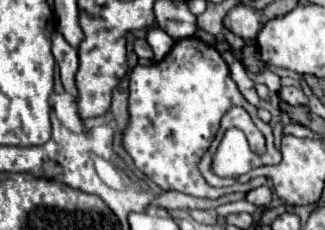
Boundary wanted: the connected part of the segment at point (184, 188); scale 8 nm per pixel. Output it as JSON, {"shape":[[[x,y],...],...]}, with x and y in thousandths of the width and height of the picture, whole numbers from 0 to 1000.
{"shape":[[[566,165],[535,191],[517,243],[474,287],[418,287],[400,322],[394,487],[400,539],[382,574],[382,643],[412,687],[418,722],[474,783],[498,826],[542,826],[585,852],[671,861],[714,835],[769,835],[825,791],[818,765],[782,774],[757,800],[720,800],[702,817],[646,809],[609,739],[609,704],[646,643],[683,504],[714,470],[745,461],[818,591],[818,670],[806,713],[849,722],[862,661],[843,643],[837,557],[788,496],[788,461],[763,452],[732,374],[708,339],[702,278],[658,200],[628,191],[609,165]]]}

